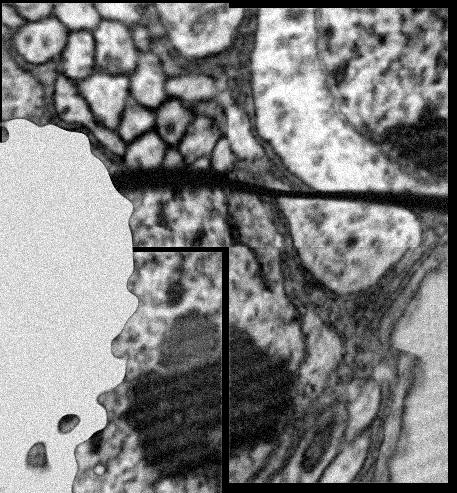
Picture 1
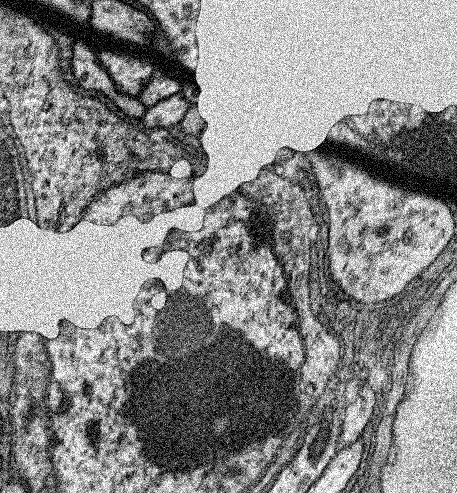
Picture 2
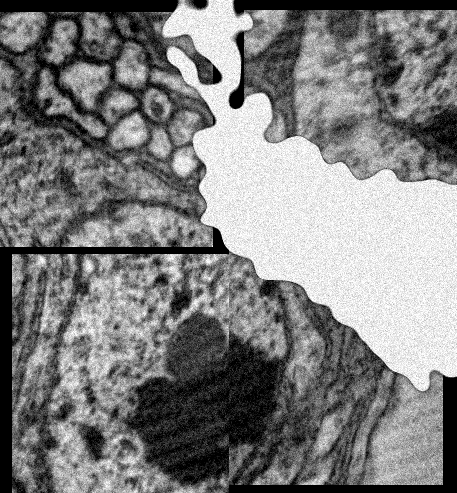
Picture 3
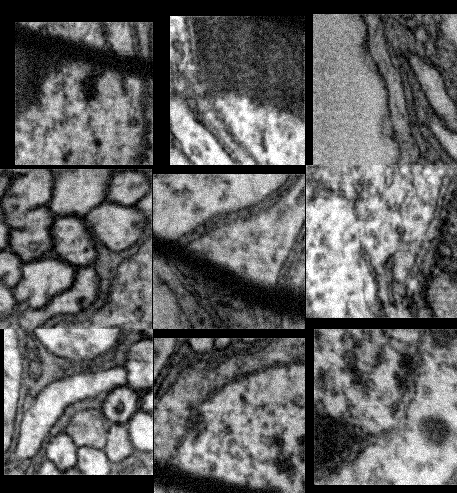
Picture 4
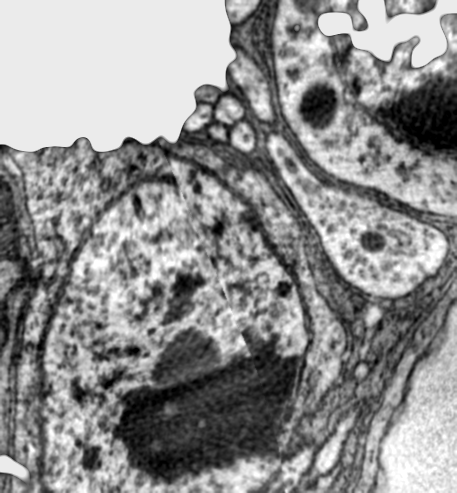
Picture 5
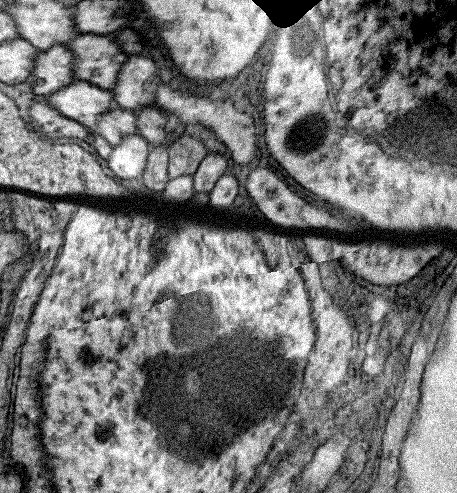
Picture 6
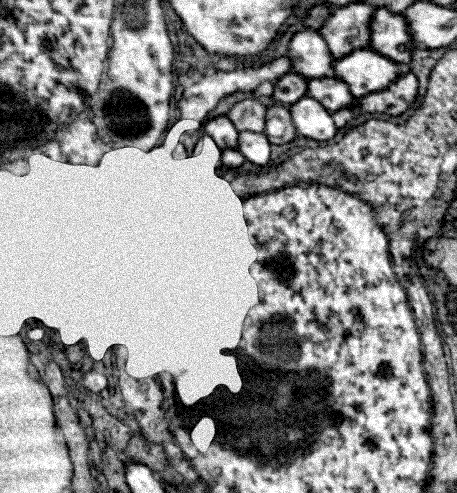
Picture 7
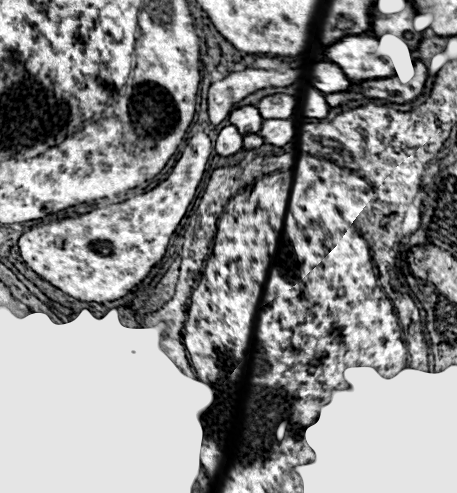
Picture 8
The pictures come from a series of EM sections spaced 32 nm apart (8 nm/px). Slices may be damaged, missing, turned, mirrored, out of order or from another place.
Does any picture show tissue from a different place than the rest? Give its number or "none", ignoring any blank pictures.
none

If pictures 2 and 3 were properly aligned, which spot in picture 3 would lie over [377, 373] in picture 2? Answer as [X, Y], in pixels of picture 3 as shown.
[362, 382]

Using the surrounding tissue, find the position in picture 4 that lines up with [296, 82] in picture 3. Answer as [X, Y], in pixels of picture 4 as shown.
[18, 378]

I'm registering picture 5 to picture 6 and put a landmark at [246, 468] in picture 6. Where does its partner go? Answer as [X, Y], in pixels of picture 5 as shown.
[240, 491]

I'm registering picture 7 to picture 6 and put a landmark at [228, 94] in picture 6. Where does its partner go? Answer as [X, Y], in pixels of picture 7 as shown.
[211, 65]

